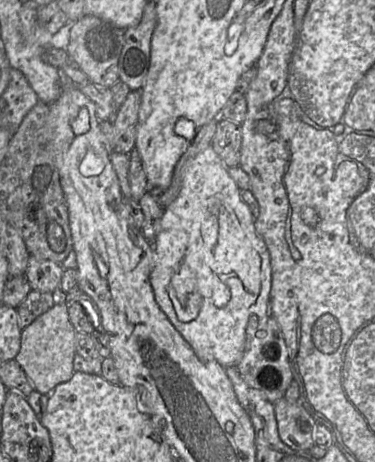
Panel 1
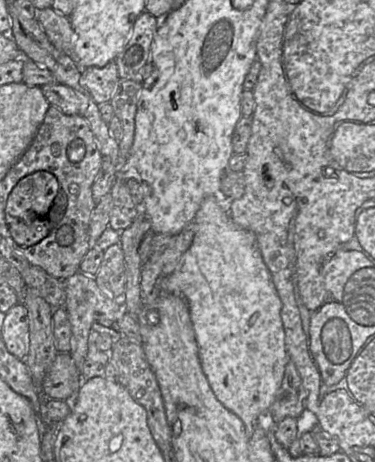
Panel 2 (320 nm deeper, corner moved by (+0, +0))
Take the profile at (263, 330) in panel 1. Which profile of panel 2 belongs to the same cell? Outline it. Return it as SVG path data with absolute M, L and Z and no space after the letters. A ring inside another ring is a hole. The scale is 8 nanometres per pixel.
M288 360L270 413L277 424L286 417L297 419L305 409L305 388L295 364Z

